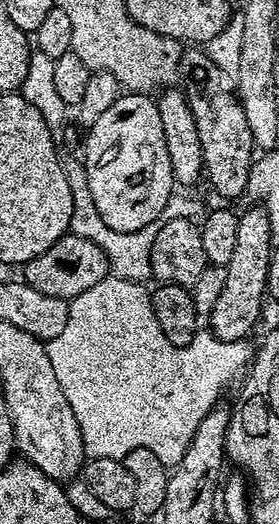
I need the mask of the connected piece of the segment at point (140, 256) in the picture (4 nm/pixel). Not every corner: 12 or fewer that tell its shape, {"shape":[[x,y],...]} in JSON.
{"shape":[[59,153],[69,232],[104,249],[118,279],[148,282],[162,222],[119,233],[95,206],[82,158]]}

